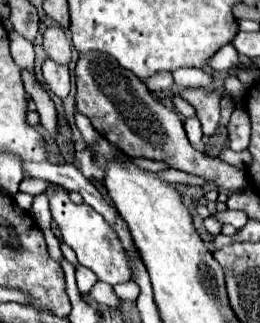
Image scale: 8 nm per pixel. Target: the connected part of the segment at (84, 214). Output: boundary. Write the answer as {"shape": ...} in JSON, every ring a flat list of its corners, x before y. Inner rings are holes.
{"shape":[[48,188,46,194,48,194,48,202,50,202,50,212,58,224,62,242,66,242,76,252,78,262,82,266,90,268,98,276,98,280,108,282,112,286,120,284,120,282,128,282,130,270,126,266,124,248,122,248,118,236,114,234,114,230,104,222,104,218,88,204,72,204,68,198,68,192,64,192,64,190]]}

